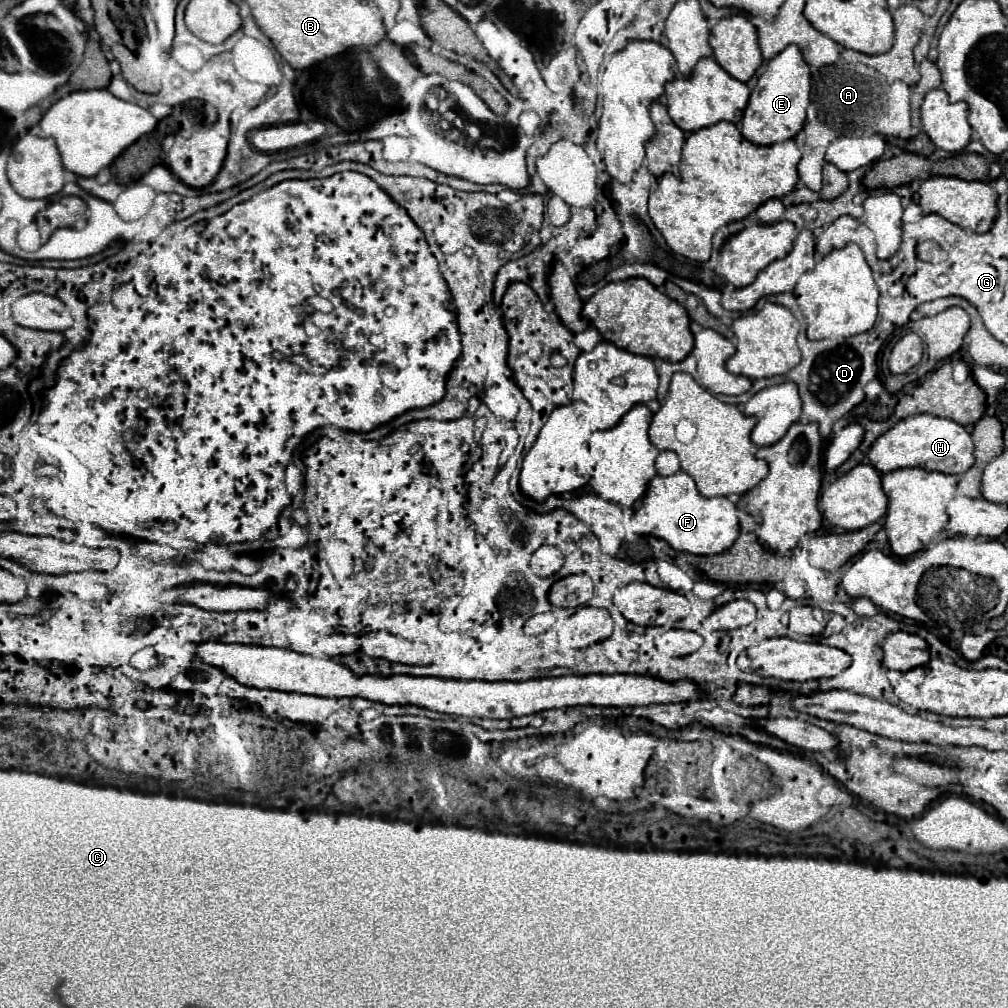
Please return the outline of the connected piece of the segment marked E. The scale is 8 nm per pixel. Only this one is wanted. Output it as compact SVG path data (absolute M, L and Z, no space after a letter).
M786 46L778 56L774 56L766 70L758 76L756 88L752 90L750 104L744 110L742 134L754 144L774 144L796 136L806 120L806 108L810 104L810 72L808 64L800 56L798 46Z

